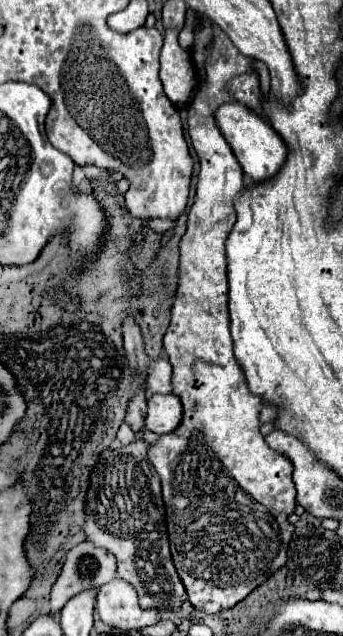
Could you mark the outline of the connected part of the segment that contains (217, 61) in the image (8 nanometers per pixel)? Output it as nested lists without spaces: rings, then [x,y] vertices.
[[[200,17],[194,27],[194,45],[190,47],[190,57],[200,75],[198,91],[194,93],[188,109],[188,133],[200,161],[200,175],[196,199],[188,213],[186,233],[180,239],[178,289],[174,295],[170,327],[164,335],[164,349],[174,367],[172,391],[180,397],[184,415],[178,429],[160,435],[158,441],[150,445],[148,459],[162,479],[162,499],[168,509],[166,523],[172,559],[186,587],[188,601],[196,609],[218,613],[234,607],[286,563],[286,549],[292,537],[288,515],[296,507],[296,489],[292,481],[292,461],[272,451],[258,431],[262,425],[260,411],[264,401],[248,389],[244,371],[234,357],[228,315],[228,269],[224,245],[234,225],[234,199],[244,189],[244,173],[230,145],[224,141],[214,113],[218,105],[234,101],[234,95],[228,89],[230,79],[256,71],[256,59],[242,55],[226,33],[208,17]]]

